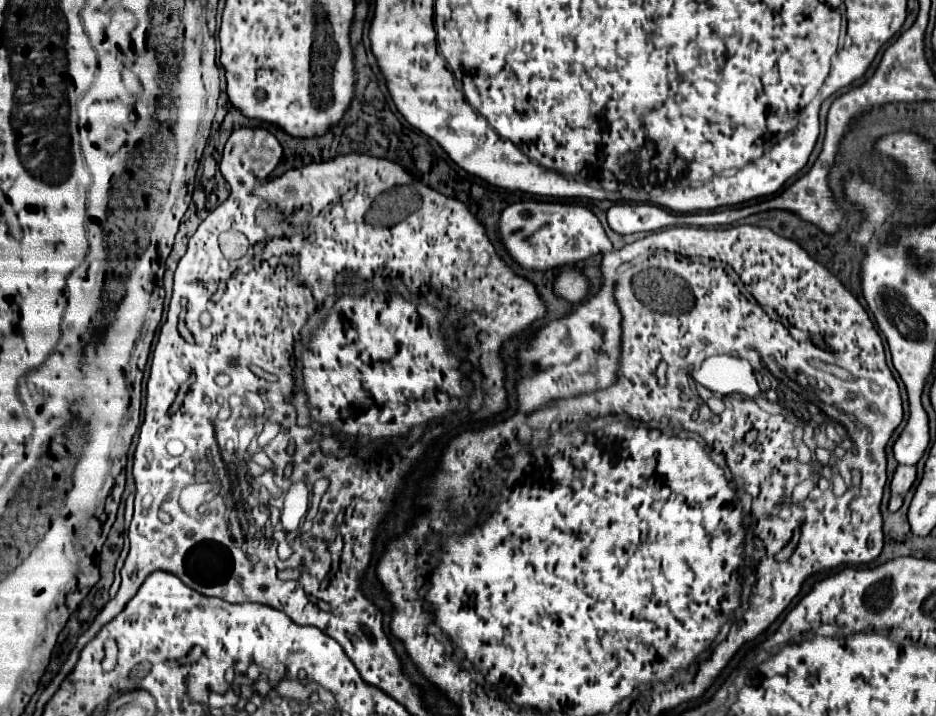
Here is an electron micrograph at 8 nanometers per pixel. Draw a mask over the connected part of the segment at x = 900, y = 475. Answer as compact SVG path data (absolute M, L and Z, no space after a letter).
M899 465L893 481L891 481L891 501L889 501L889 511L897 511L903 505L905 493L911 489L911 485L917 479L917 467L909 465Z

